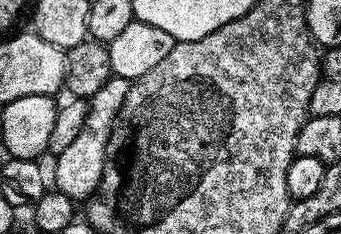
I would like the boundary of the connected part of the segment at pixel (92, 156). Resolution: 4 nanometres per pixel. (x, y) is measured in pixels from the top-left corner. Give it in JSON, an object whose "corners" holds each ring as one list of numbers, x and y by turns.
{"corners":[[111,76,105,87,101,87,101,91,97,91,89,98,87,118,81,131,77,131,77,139,73,139,73,143,69,143,69,147,65,147,65,151,61,151,54,158,54,188,60,193,69,195,76,203,86,202,87,198,94,195,95,190,99,188,103,178,103,168,107,162,107,144,111,138,111,127,119,117,121,107,125,103,125,95,129,95,130,90,130,81,124,77]]}

